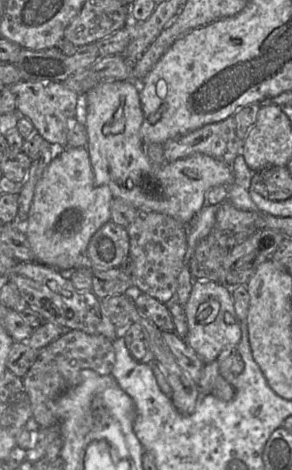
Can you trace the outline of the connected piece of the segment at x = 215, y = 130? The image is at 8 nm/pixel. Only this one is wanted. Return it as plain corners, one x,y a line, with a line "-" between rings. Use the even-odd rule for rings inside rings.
232,115
225,120
167,140
163,144
164,158
167,163
171,163
201,153
232,165
236,157
242,154
243,143
236,134
236,122

